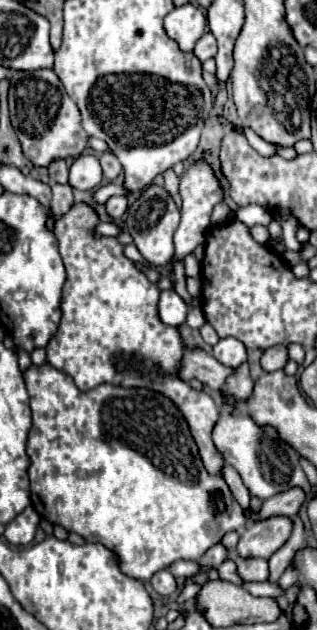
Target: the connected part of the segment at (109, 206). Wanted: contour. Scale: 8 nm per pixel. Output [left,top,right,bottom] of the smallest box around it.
[106,196,128,220]

